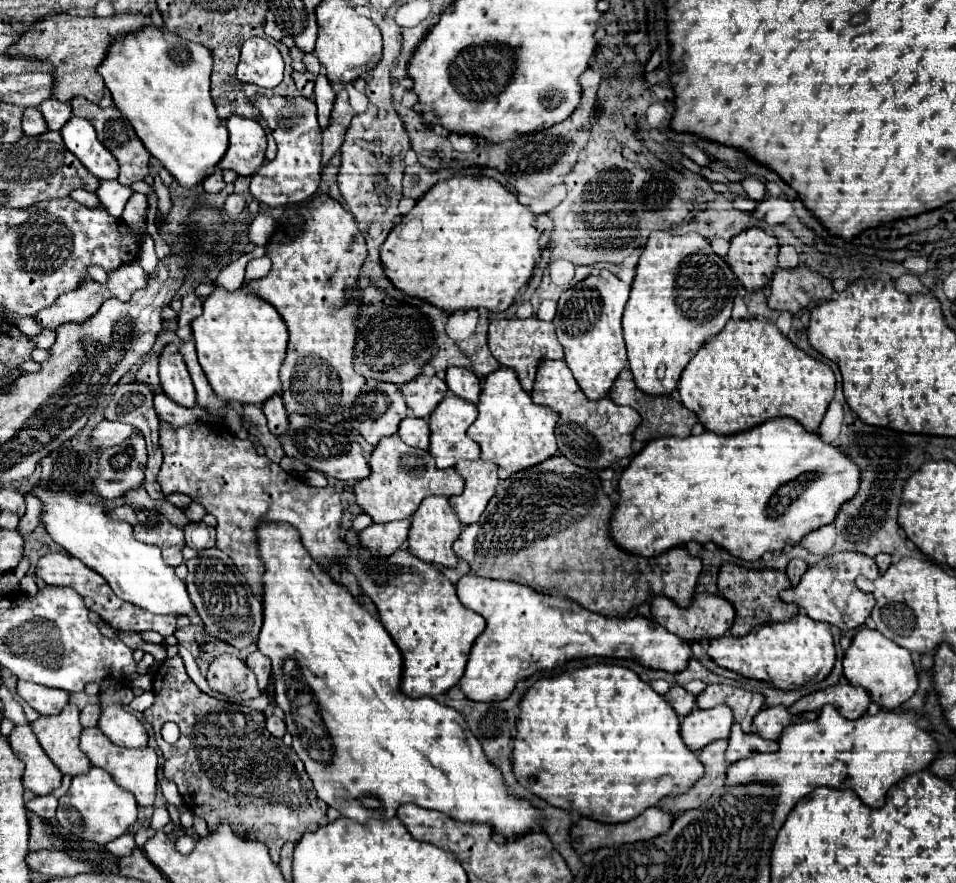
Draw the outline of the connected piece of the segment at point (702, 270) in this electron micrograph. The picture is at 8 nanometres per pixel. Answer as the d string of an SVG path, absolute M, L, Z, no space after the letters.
M658 230L652 232L646 248L642 250L642 256L636 266L636 278L632 282L630 300L624 310L622 328L624 328L624 340L628 348L628 362L630 370L634 374L634 382L638 388L642 388L646 394L670 394L686 364L694 358L694 354L700 350L700 346L710 340L714 334L718 334L724 324L730 320L732 302L736 298L736 286L738 280L726 260L712 252L712 246L708 238L688 232L682 236Z

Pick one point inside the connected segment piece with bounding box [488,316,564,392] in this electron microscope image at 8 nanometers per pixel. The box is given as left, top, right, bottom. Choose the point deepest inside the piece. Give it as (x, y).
(520, 344)

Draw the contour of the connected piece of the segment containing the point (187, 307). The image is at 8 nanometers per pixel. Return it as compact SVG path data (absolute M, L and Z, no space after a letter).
M194 292L186 294L182 298L182 310L178 314L178 326L190 324L200 314L202 314L202 298L198 298Z

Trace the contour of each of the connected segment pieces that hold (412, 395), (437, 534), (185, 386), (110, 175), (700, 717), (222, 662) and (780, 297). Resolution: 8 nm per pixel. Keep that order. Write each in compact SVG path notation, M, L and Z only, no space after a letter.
M420 374L418 378L406 382L402 386L402 394L406 398L408 408L416 418L428 418L440 400L446 396L448 386L438 376Z
M428 496L422 500L422 504L418 506L418 510L412 516L412 526L410 526L410 534L408 534L408 550L424 562L454 568L458 564L458 556L454 554L452 544L460 536L462 528L464 526L462 526L462 522L458 522L458 516L454 514L454 508L450 506L448 498Z
M168 344L160 356L160 386L164 394L184 408L196 406L194 386L186 370L184 358L174 344Z
M70 118L60 130L66 148L94 174L98 180L116 180L118 162L96 138L94 126L84 118Z
M714 706L708 710L696 708L686 718L682 718L680 734L682 734L682 740L686 742L686 746L690 746L690 750L698 752L714 740L728 738L732 722L734 722L734 718L732 718L732 710L728 706Z
M232 654L218 656L210 664L206 680L212 690L234 700L248 700L260 694L254 672Z
M798 266L798 268L778 268L770 282L768 306L774 310L788 310L796 314L812 302L832 298L834 288L822 274Z

